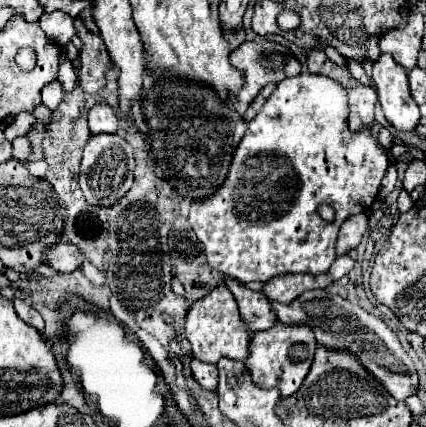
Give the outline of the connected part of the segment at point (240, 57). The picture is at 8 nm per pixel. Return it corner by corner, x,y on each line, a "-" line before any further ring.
266,38
244,42
238,50
234,50
230,54
230,64
244,74
244,86
240,88
240,92
230,94
230,98
228,98
228,102
238,110
238,114
244,114
248,110
248,106
256,98
256,94
266,84
270,84
270,82
278,84
284,78
292,78
292,76
298,76
300,74
300,62
288,52
288,48
284,48
284,46
276,44
276,42
270,42

